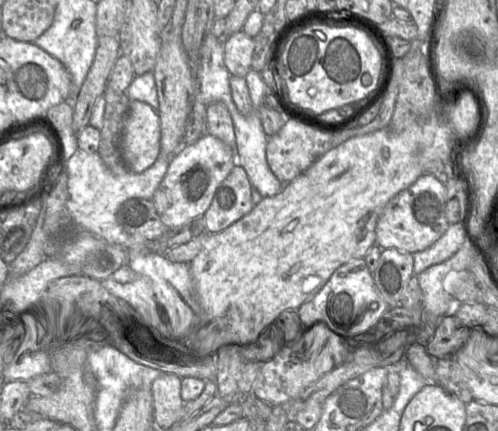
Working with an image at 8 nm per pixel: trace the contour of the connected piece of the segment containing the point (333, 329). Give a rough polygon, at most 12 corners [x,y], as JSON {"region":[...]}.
{"region":[[363,258],[297,311],[301,329],[367,331],[389,308]]}

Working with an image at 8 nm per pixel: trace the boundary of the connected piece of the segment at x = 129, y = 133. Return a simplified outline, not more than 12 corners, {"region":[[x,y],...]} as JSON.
{"region":[[130,100],[119,148],[141,173],[160,153],[160,117]]}

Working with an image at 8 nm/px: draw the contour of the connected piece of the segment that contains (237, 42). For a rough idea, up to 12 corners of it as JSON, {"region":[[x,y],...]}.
{"region":[[240,30],[224,42],[231,76],[251,70],[254,39]]}

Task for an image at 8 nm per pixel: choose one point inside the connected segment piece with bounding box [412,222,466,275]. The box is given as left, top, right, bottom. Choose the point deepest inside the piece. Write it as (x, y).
(448, 244)

